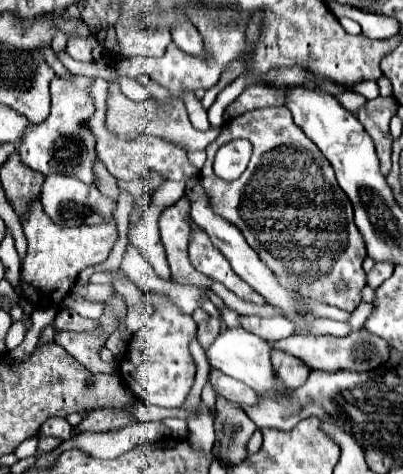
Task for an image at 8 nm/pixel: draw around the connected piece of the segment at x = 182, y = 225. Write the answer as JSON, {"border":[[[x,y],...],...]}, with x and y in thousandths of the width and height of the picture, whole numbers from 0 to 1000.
{"border":[[[454,411],[432,432],[412,439],[392,462],[395,502],[409,523],[409,540],[424,565],[424,595],[434,599],[474,599],[524,608],[529,591],[499,574],[489,574],[464,540],[469,519],[469,473],[464,451],[471,449],[471,426]]]}

